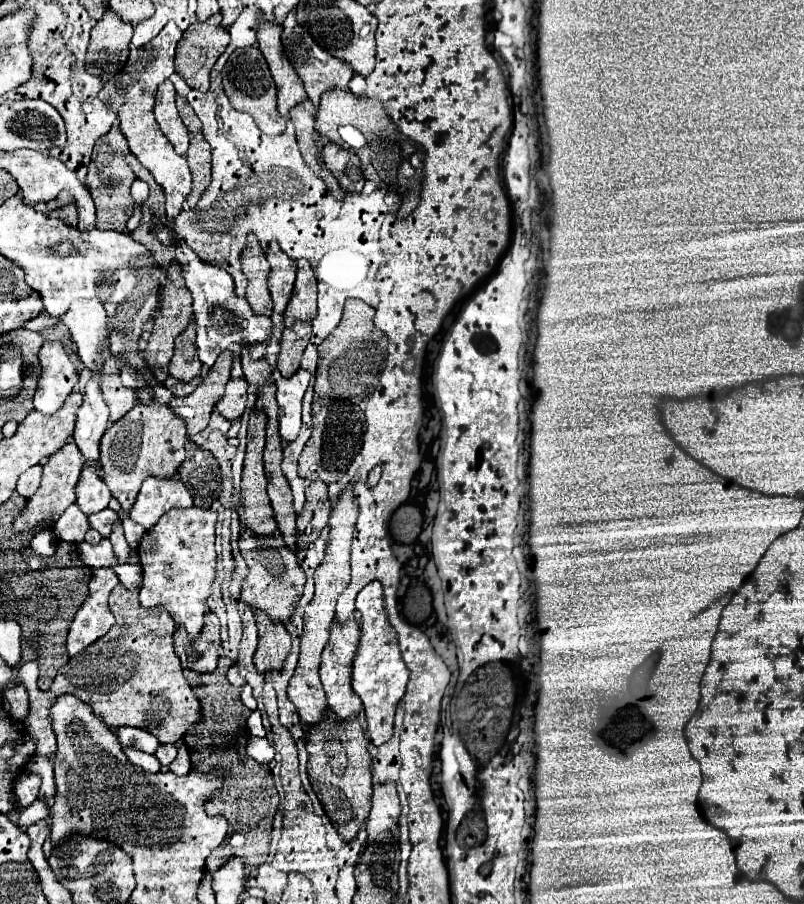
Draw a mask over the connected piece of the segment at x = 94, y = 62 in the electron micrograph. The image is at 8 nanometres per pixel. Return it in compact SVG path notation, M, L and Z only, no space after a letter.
M108 9L92 29L86 71L100 77L104 83L112 79L112 75L120 73L128 61L132 31L134 27L130 23L124 23Z

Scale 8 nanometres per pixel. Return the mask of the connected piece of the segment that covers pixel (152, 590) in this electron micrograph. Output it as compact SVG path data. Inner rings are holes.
M172 509L144 533L138 547L144 569L144 585L140 589L142 607L162 607L178 625L186 627L190 637L198 637L202 629L202 619L208 611L206 599L216 575L214 527L216 513L210 509Z

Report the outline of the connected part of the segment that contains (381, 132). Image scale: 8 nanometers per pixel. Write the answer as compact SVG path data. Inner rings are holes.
M340 87L332 89L332 91L326 91L320 99L320 105L318 105L318 111L316 111L316 117L314 117L314 127L316 131L326 137L328 141L332 143L338 143L342 145L340 137L338 137L338 127L340 125L354 125L356 129L362 131L362 135L366 137L366 145L362 149L356 151L356 155L360 157L362 165L364 165L364 177L370 179L372 183L376 183L378 189L394 189L394 191L406 191L406 199L402 203L402 209L400 209L400 217L406 217L410 215L414 209L416 209L416 203L418 203L418 185L420 183L410 183L410 179L406 179L402 173L400 173L400 167L404 163L404 145L410 145L412 141L408 141L408 137L404 137L400 133L400 129L396 127L396 123L390 119L390 115L384 111L384 105L378 101L378 99L366 99L366 97L356 97L350 89L344 91Z

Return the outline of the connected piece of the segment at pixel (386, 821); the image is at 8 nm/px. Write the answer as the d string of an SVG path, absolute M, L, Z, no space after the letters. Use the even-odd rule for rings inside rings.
M376 783L372 789L372 809L366 819L368 839L374 839L382 831L390 831L400 817L400 803L396 795L396 783Z

